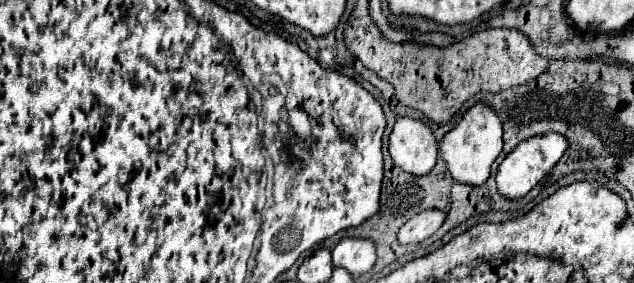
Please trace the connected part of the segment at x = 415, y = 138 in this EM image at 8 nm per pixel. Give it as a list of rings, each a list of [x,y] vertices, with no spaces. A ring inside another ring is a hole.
[[[399,117],[391,137],[389,137],[389,153],[393,163],[411,175],[427,175],[439,157],[439,145],[421,119]]]

